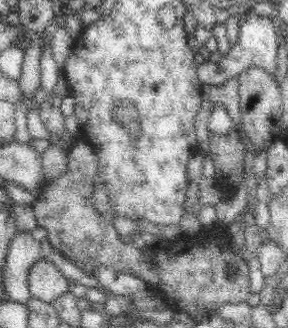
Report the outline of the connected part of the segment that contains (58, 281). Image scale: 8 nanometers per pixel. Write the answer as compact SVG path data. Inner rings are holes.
M37 260L28 273L30 297L45 303L53 303L68 291L68 281L50 261Z

